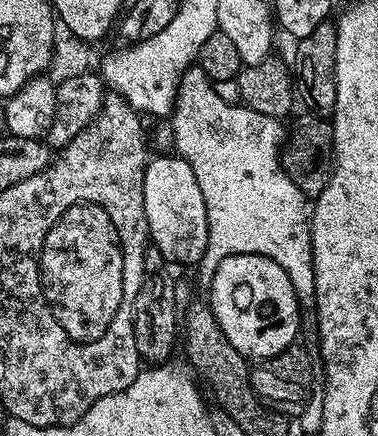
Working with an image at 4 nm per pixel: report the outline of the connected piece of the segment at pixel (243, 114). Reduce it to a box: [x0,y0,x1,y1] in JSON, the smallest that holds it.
[170,66,316,310]

